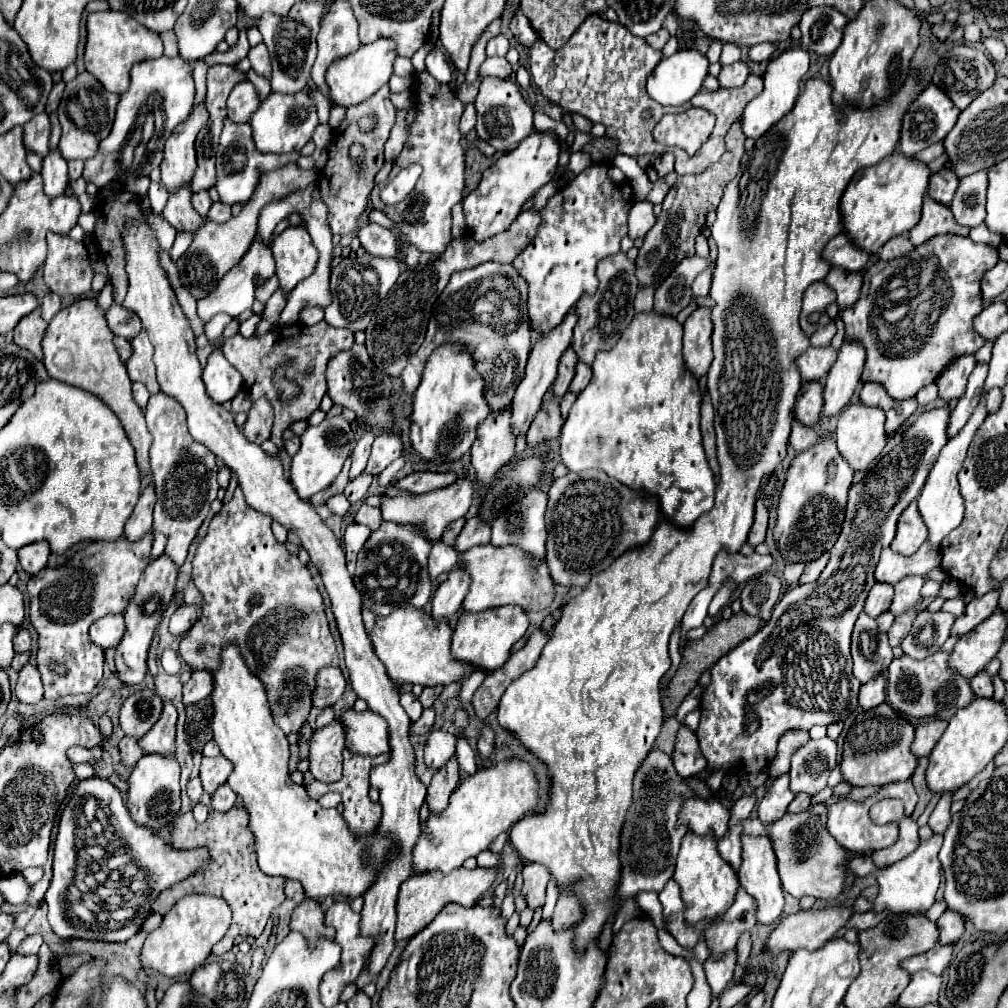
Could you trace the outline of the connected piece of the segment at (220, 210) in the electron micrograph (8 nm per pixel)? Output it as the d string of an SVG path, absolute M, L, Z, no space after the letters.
M214 202L206 218L208 218L208 220L212 220L212 222L226 222L230 216L232 216L232 214L230 214L230 206L228 206L228 204Z

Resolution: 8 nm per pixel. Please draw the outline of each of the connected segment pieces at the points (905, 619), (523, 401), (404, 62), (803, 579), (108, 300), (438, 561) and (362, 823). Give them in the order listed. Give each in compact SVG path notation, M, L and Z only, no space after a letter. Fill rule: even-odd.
M912 608L910 612L904 612L902 616L896 618L896 622L892 624L890 632L888 632L888 638L890 638L890 646L900 646L900 642L906 638L906 634L910 632L910 626L914 622L918 614L918 608Z
M570 312L570 316L566 316L566 320L562 320L562 324L554 332L550 332L550 336L546 336L546 340L542 340L542 336L540 336L536 346L534 346L534 350L530 352L528 366L526 366L526 376L516 386L516 394L514 394L514 400L512 400L512 422L510 424L512 424L512 434L516 438L518 436L526 436L526 432L528 432L536 412L542 406L544 394L548 392L548 388L556 380L556 366L558 366L558 360L564 354L564 350L570 346L574 324L576 324L576 316L574 316L574 312Z
M396 56L396 60L394 60L394 72L398 76L410 76L412 74L412 62L410 62L410 58Z
M826 554L826 556L820 556L818 560L814 560L814 562L810 562L810 564L806 564L806 568L804 568L802 576L800 576L800 584L816 582L826 564L828 564L828 554Z
M106 284L106 286L100 290L100 294L98 294L96 302L98 302L98 306L100 306L102 310L108 310L108 308L112 306L114 298L112 298L112 288L110 288L110 284Z
M434 544L430 558L428 558L428 576L432 582L438 584L438 576L442 572L452 570L458 564L458 554L452 548L446 548L444 544Z
M344 750L344 770L342 770L342 778L338 782L332 784L324 784L320 780L312 780L310 784L306 784L306 790L312 798L322 796L324 792L340 792L342 794L342 804L344 804L344 818L348 820L350 828L354 828L354 832L368 832L370 828L376 828L376 824L380 822L382 816L382 808L380 804L372 802L368 796L370 790L370 768L374 768L374 764L382 764L388 760L388 754L380 754L380 756L362 756L362 754L354 754Z

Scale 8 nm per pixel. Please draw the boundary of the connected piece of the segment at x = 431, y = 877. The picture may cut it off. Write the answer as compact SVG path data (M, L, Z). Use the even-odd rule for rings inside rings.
M456 868L450 874L426 872L426 876L412 874L400 886L400 894L398 894L398 902L396 902L396 916L398 918L396 918L394 936L412 938L422 928L426 928L440 914L440 910L450 902L456 902L460 906L474 906L476 900L492 886L494 878L496 878L496 868L490 868L490 870L488 868L474 868L474 870Z

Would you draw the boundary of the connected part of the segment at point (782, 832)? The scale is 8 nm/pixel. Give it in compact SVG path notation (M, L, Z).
M814 804L802 814L786 814L782 816L782 820L770 826L761 827L759 818L748 818L746 822L742 822L742 836L770 836L778 860L782 888L794 898L814 896L820 900L836 900L844 892L846 868L842 868L840 864L846 862L846 850L826 830L826 814L828 806Z

